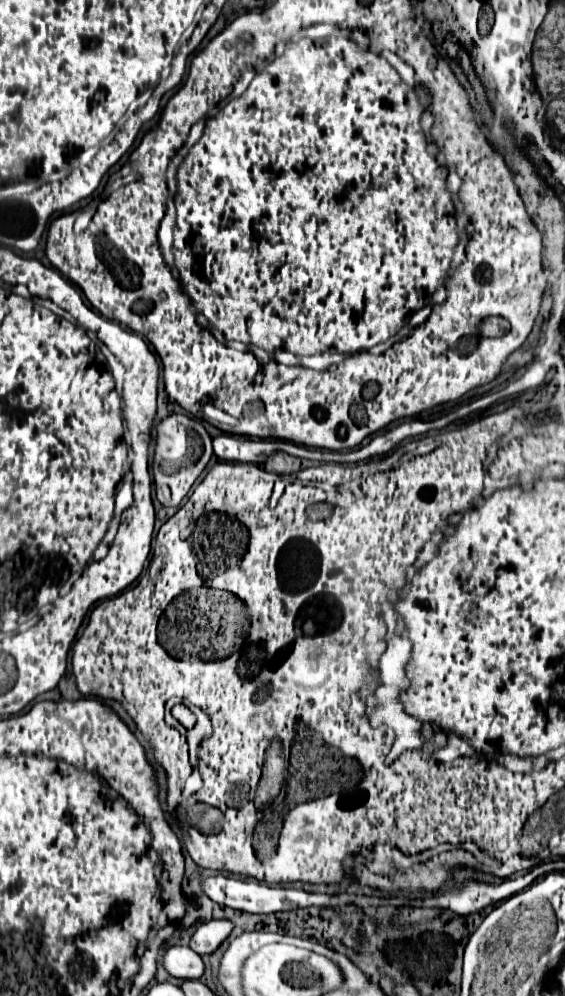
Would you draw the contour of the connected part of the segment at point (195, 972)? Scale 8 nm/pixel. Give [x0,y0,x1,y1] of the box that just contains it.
[164,946,204,980]

